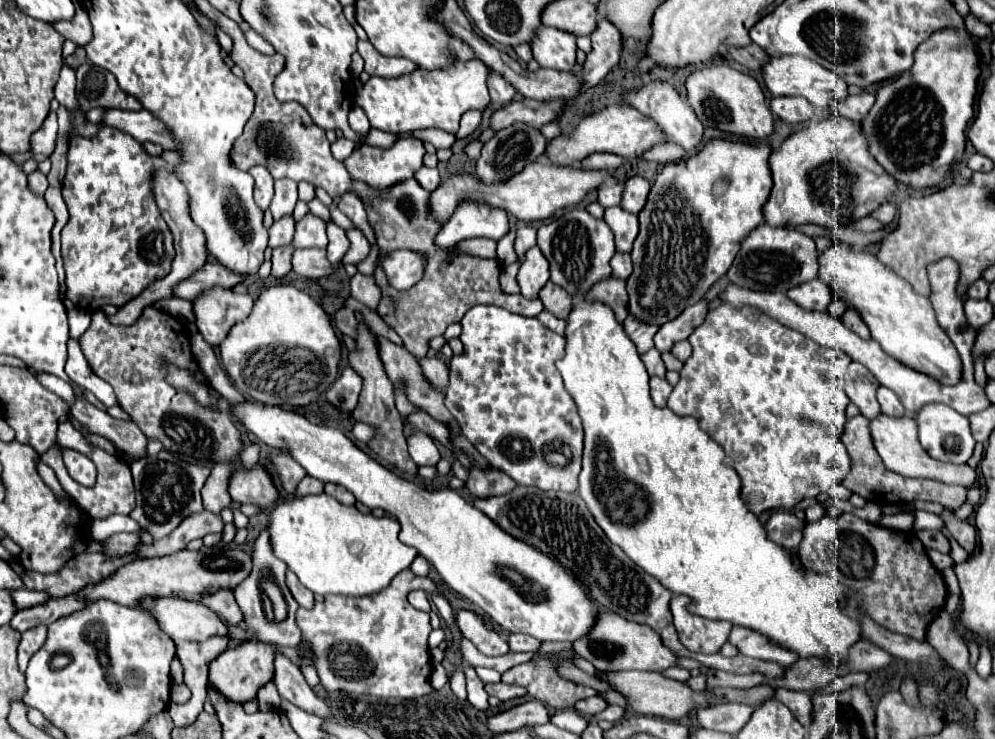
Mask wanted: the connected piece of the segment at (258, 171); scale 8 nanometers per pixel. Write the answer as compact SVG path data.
M252 167L250 175L256 181L256 185L254 185L254 201L258 203L258 207L262 211L266 211L270 207L270 201L272 201L272 195L274 195L274 179L270 177L266 167Z

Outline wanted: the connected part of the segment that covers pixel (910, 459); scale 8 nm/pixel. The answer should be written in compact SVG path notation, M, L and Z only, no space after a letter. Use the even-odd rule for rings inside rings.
M882 415L870 423L870 431L872 431L872 439L878 455L882 457L884 465L894 473L900 473L904 477L938 479L938 481L944 481L946 485L962 485L962 487L972 487L972 483L976 481L976 471L970 465L946 465L942 461L934 461L926 453L926 449L922 449L922 445L918 443L916 421L912 417L896 419L896 417Z

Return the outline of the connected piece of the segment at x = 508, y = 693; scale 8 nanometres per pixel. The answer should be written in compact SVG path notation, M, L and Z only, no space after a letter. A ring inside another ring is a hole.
M506 683L486 685L486 691L488 691L488 695L498 697L500 701L508 701L508 699L524 697L524 695L526 695L526 689L522 689L522 687L518 687L518 685L506 685Z

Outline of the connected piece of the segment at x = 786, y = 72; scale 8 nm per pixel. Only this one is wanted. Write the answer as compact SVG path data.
M784 55L784 57L772 57L764 67L762 75L766 81L766 87L774 97L780 95L800 95L808 99L818 109L828 109L832 101L846 101L848 99L848 85L838 77L834 71L806 59L800 55Z

